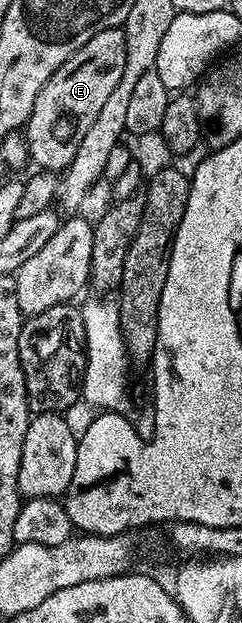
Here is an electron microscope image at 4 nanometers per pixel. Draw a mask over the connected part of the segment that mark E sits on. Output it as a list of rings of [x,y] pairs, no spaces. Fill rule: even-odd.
[[[123,27],[107,28],[86,46],[82,46],[73,56],[66,58],[54,74],[38,90],[38,98],[34,98],[34,110],[26,125],[28,142],[28,159],[37,169],[45,172],[63,173],[70,166],[74,154],[78,154],[78,145],[90,126],[98,122],[98,114],[102,105],[118,82],[122,82],[122,74],[126,70],[126,34]]]

